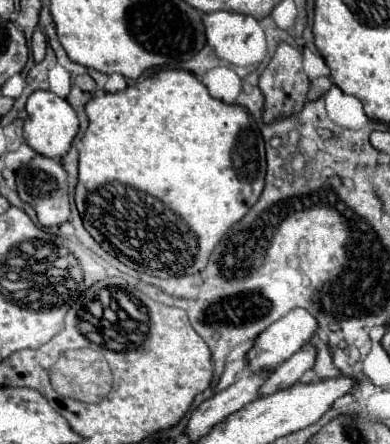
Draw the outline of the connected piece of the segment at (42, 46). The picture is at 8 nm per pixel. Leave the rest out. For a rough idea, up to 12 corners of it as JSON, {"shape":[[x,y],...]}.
{"shape":[[40,31],[32,35],[32,55],[40,63],[46,53],[46,37]]}

